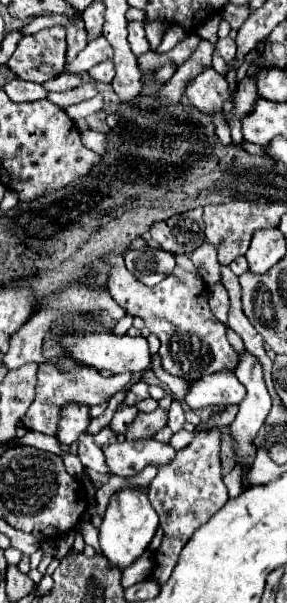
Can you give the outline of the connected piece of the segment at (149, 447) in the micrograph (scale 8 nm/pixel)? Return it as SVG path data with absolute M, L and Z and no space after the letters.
M154 438L134 440L134 442L124 440L124 442L108 444L102 448L102 452L106 456L106 466L110 468L110 472L124 478L138 474L148 464L154 464L154 466L166 464L176 454L174 448L162 442L156 442Z

